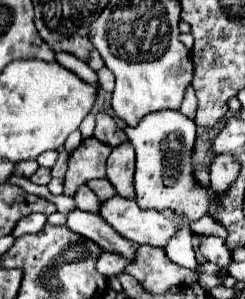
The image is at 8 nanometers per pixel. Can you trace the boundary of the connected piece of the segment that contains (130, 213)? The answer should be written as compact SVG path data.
M119 195L103 201L101 217L105 217L105 221L125 239L131 239L137 245L153 245L159 249L165 249L167 241L179 231L179 227L159 211L143 211L133 199Z

